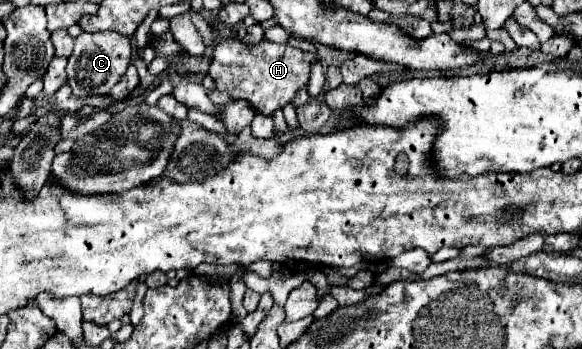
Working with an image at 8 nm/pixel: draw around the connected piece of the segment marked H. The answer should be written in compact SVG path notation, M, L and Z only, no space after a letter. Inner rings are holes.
M221 40L213 48L213 60L209 64L209 76L215 80L217 88L209 94L215 104L225 104L229 100L245 100L255 112L271 116L275 110L283 108L293 100L293 96L307 86L311 64L317 62L317 54L303 52L289 44L259 42L257 46L245 46L241 40Z

